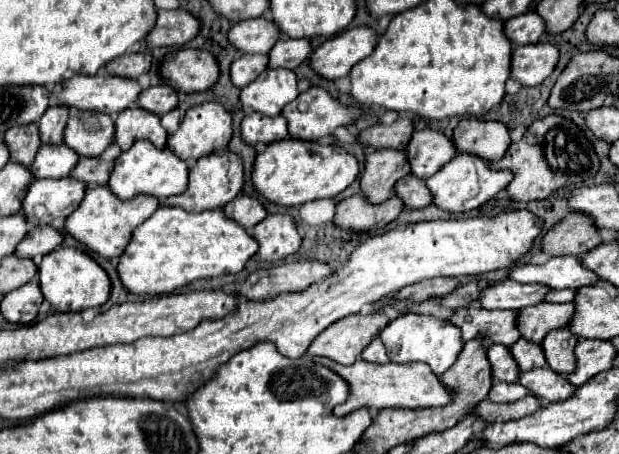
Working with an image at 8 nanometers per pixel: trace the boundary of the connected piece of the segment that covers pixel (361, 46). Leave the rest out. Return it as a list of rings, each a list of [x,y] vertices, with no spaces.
[[[351,27],[329,37],[311,55],[311,67],[325,79],[347,77],[351,67],[373,53],[377,33],[371,27]]]

